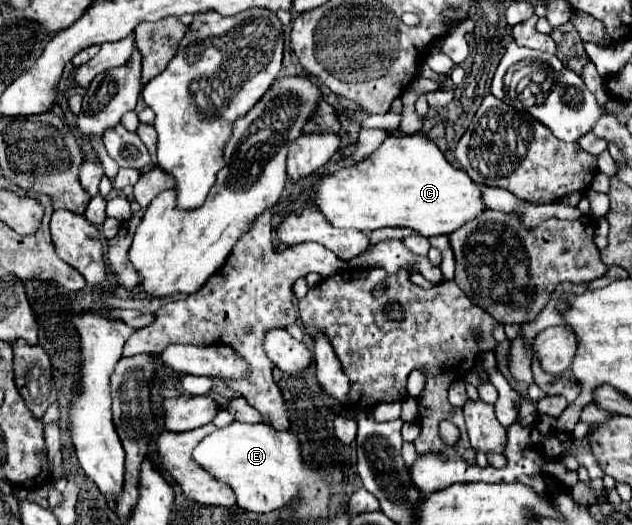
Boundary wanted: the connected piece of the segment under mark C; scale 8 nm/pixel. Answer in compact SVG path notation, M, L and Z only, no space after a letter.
M415 133L413 137L387 137L369 159L333 175L317 175L315 181L317 191L311 193L311 199L333 227L353 227L365 233L381 227L409 227L423 237L451 235L487 209L481 199L481 187L473 183L465 171L455 169L441 149L423 133Z

